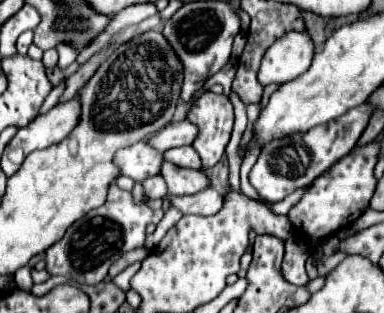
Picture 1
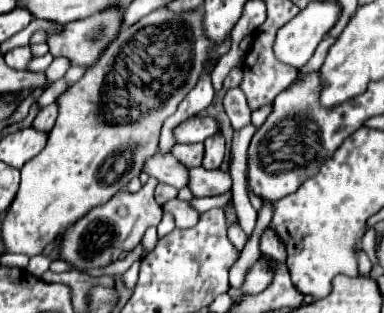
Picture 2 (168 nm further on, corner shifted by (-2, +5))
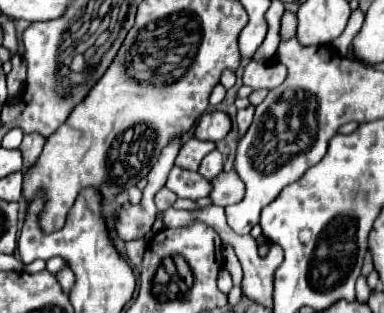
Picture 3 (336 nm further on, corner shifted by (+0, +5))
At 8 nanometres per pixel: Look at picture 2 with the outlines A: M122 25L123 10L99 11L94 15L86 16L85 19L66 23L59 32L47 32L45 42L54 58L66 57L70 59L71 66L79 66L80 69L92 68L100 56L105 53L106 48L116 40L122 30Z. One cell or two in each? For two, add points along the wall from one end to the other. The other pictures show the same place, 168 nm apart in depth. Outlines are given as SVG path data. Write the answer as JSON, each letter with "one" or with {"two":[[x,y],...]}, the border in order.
{"A":"one"}

